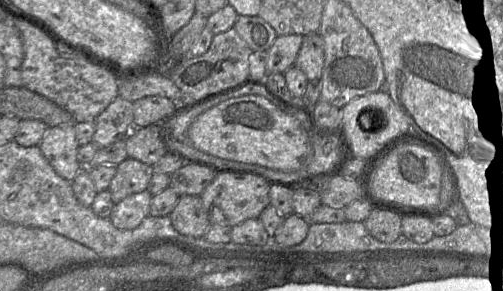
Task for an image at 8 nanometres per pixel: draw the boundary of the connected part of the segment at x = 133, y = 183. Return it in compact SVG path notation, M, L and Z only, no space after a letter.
M127 158L123 161L123 171L118 182L110 187L113 200L123 200L127 196L144 190L150 190L153 194L152 177L154 166L137 158Z

